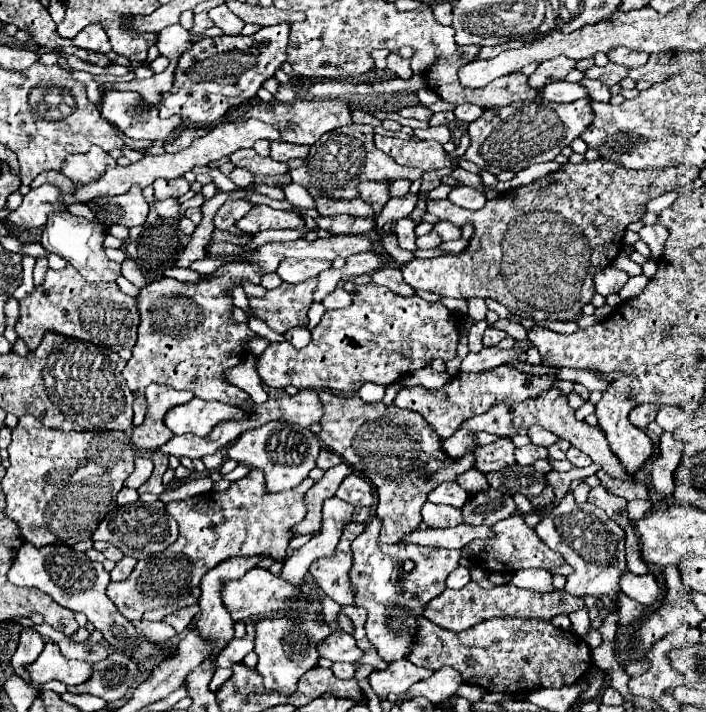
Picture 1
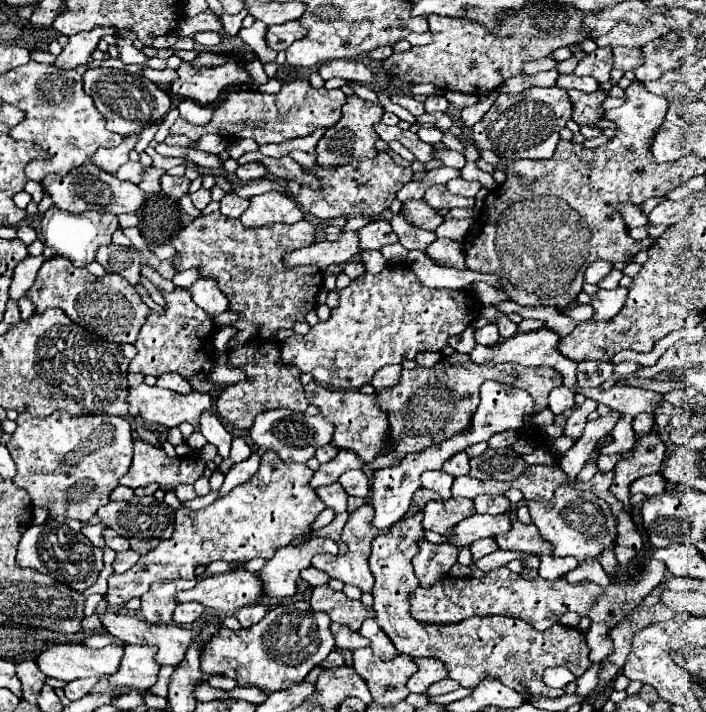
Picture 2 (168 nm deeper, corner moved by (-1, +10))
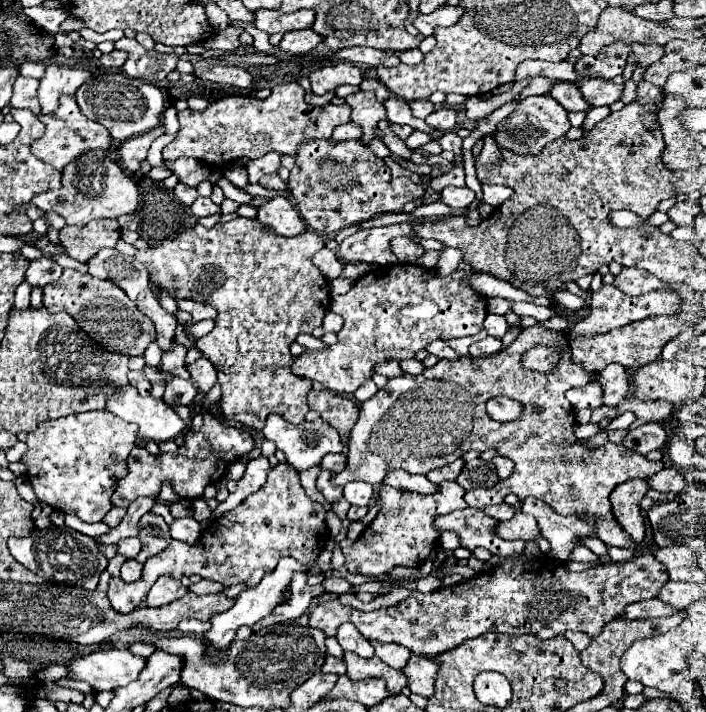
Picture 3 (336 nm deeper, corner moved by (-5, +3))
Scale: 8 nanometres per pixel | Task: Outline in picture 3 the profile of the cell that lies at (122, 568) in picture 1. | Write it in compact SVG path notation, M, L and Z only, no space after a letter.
M127 560L127 562L121 566L121 578L123 578L125 582L135 582L135 580L139 580L141 570L143 570L143 566L141 566L137 560Z

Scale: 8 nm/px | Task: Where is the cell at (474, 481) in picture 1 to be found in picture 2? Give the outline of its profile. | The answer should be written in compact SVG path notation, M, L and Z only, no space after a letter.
M457 453L457 455L453 455L451 459L447 459L443 463L443 471L449 473L451 477L467 475L467 469L469 469L469 457L467 457L467 453Z

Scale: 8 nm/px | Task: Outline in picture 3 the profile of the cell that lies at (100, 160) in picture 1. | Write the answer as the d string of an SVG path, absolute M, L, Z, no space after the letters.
M159 126L159 128L153 128L151 132L139 134L139 136L131 138L131 140L123 142L123 144L121 144L121 148L119 148L117 164L119 164L121 168L125 168L125 172L135 174L135 172L139 170L141 162L145 160L145 156L147 156L147 150L149 150L151 142L153 142L157 136L161 136L163 132L165 132L165 128L163 128L163 126Z

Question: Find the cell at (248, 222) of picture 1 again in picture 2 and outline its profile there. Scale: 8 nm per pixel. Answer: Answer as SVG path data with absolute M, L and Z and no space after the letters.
M263 193L251 199L247 211L241 215L245 227L269 227L275 223L297 223L303 219L303 211L287 193Z

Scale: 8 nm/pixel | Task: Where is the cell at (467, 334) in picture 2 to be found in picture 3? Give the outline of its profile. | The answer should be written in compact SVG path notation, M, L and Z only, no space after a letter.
M431 342L427 346L427 350L429 350L429 354L435 354L439 358L449 358L449 360L457 360L459 358L459 354L453 348L449 348L447 342Z

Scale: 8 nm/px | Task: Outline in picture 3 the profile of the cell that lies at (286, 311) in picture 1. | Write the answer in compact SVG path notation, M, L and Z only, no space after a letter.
M237 216L229 222L217 222L213 228L197 224L171 240L161 240L147 252L135 254L135 260L149 270L151 282L157 288L165 288L173 298L191 298L217 308L219 316L215 318L215 330L203 336L197 348L217 368L223 390L219 404L229 404L229 422L233 422L233 426L245 424L247 428L263 430L265 418L273 412L291 424L301 424L305 420L309 412L307 394L311 390L311 380L291 372L293 356L289 346L295 342L297 334L311 334L313 328L321 326L323 316L329 312L329 280L313 266L313 254L323 246L325 240L313 230L285 238L269 232L257 220Z

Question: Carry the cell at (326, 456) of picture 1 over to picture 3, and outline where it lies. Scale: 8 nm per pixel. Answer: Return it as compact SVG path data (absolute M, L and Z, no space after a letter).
M339 452L339 454L327 454L327 456L323 458L321 466L323 466L325 470L329 470L331 474L337 474L337 472L341 472L341 470L345 468L345 462L347 462L345 454Z

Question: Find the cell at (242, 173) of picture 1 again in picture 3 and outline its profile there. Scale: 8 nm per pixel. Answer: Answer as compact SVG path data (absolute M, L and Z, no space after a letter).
M267 174L263 176L263 180L259 180L259 184L269 190L287 190L287 184L279 178L279 174Z

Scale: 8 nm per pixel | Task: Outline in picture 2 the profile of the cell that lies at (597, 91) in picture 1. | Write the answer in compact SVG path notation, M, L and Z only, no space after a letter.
M603 47L603 49L595 49L593 53L585 55L577 67L575 67L575 75L591 75L595 77L599 83L609 81L609 73L613 69L613 55L611 55L611 47Z

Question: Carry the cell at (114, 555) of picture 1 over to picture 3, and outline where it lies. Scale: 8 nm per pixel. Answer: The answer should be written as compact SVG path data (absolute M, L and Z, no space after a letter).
M125 538L125 540L119 540L117 542L117 552L125 558L135 558L141 550L141 542L139 538Z

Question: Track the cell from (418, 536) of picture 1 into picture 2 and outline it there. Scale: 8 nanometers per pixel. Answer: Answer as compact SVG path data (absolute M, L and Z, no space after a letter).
M509 513L503 515L471 515L463 519L459 525L455 525L455 535L449 537L449 543L453 543L457 549L469 547L473 541L483 537L495 537L501 533L507 533L511 529Z

